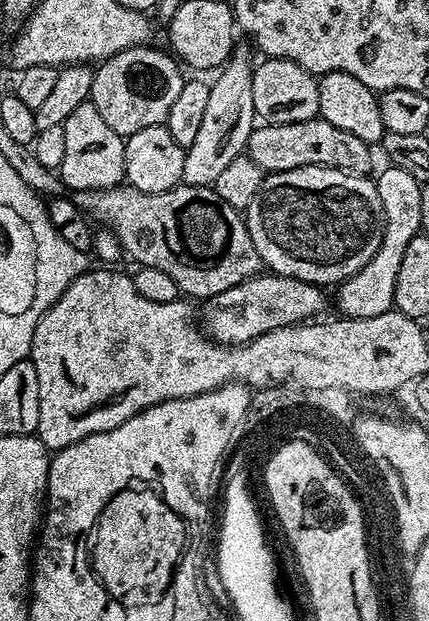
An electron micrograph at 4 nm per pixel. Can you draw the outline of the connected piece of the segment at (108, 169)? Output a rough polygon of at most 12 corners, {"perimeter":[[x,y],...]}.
{"perimeter":[[92,102],[64,122],[59,179],[73,192],[125,180],[125,141]]}

